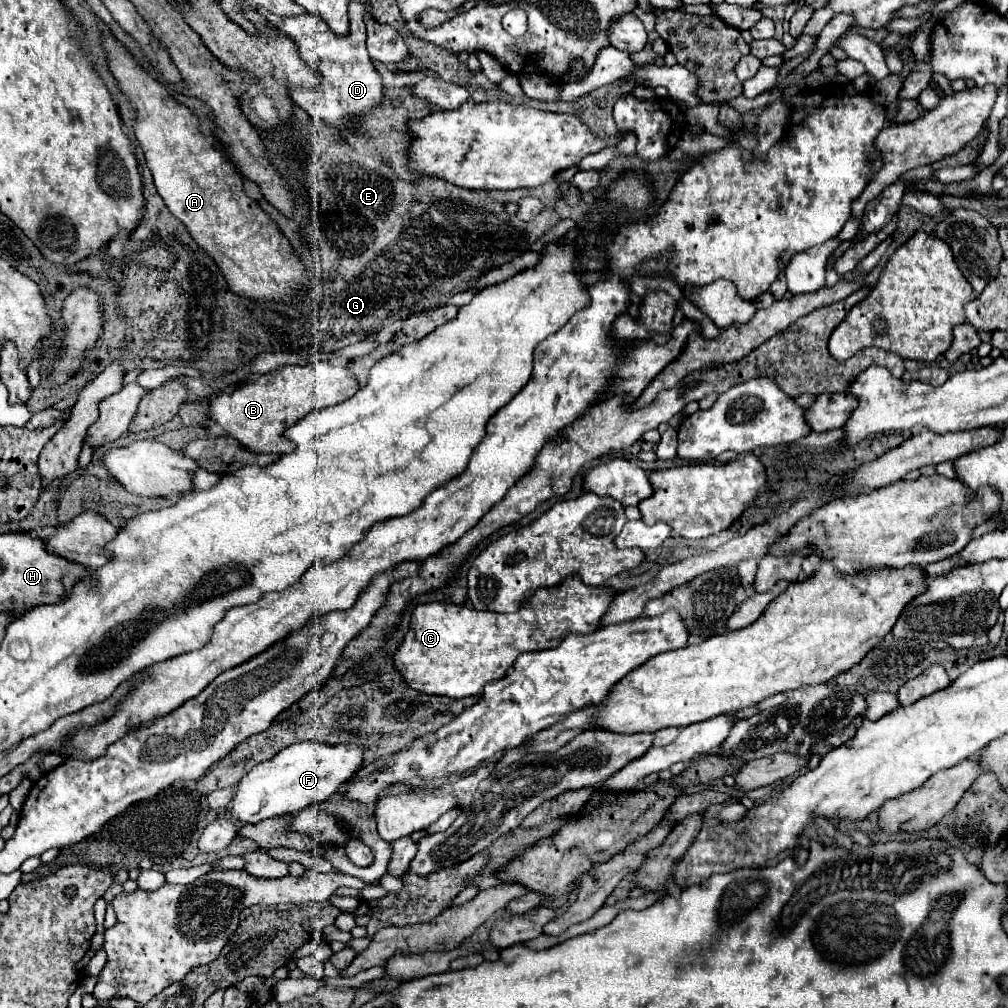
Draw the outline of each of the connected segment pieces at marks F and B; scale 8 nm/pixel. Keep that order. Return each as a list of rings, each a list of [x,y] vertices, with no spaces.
[[[299,742],[287,746],[267,762],[257,764],[235,786],[229,804],[231,816],[241,824],[259,824],[261,820],[295,814],[303,808],[329,800],[361,766],[363,748],[355,744],[325,746],[317,742]]]
[[[317,362],[307,366],[281,366],[281,370],[271,372],[269,382],[255,380],[243,384],[233,392],[223,392],[209,400],[207,418],[217,422],[227,436],[237,440],[243,448],[255,454],[285,454],[293,450],[283,438],[283,432],[299,422],[305,414],[345,402],[353,396],[359,386],[347,368],[335,368],[329,362]]]

